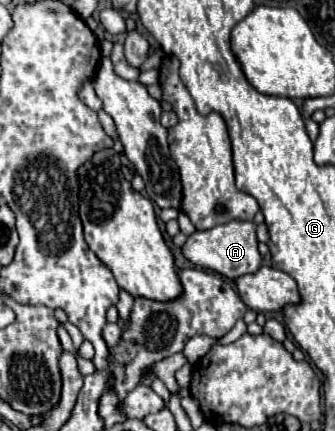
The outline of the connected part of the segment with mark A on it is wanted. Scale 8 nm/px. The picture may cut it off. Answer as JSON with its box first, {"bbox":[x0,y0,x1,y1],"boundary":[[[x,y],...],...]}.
{"bbox":[182,220,262,280],"boundary":[[[230,220],[210,230],[196,230],[192,236],[188,236],[186,244],[182,246],[182,254],[194,266],[218,272],[230,280],[236,280],[242,274],[252,274],[262,264],[262,256],[258,252],[256,224],[250,220]]]}

